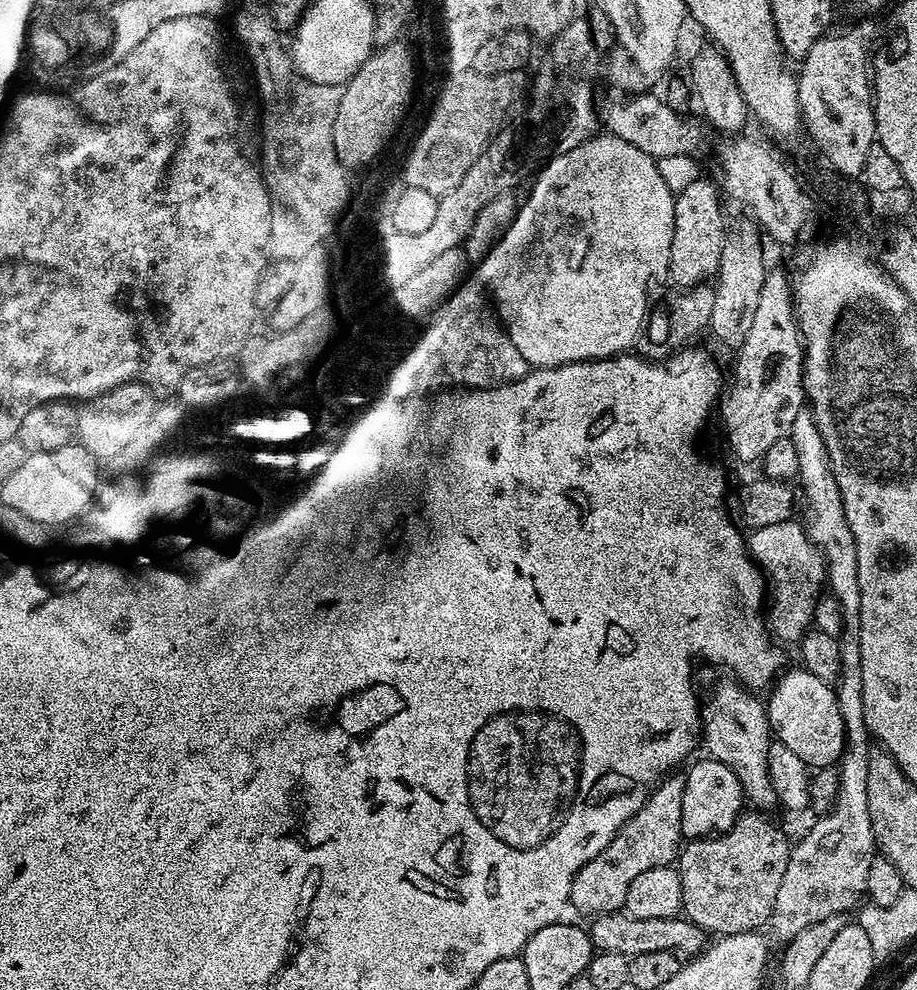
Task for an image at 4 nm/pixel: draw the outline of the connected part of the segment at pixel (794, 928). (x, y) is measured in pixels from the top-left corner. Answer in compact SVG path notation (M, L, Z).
M838 684L835 690L842 711L845 746L838 761L839 788L834 810L816 821L802 841L791 847L772 911L780 912L780 920L792 920L792 924L784 924L791 939L815 922L847 913L860 898L863 899L868 889L866 883L870 866L878 850L870 823L869 802L866 800L872 740L865 724L864 699L862 692L842 694Z

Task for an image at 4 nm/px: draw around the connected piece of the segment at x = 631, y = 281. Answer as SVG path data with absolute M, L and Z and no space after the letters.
M597 134L574 150L563 151L551 159L537 174L532 189L525 194L524 201L517 208L508 194L487 204L476 215L472 235L466 241L467 255L480 263L479 279L494 301L508 337L514 346L518 346L518 354L522 354L533 369L561 368L564 364L578 364L581 360L606 360L627 353L631 349L628 347L639 338L648 320L648 287L652 280L669 275L668 264L672 261L672 243L676 237L676 196L662 178L659 163L630 142L611 134Z

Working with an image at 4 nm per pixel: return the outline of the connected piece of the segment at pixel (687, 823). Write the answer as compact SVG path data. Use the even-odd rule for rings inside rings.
M703 758L684 776L682 794L682 830L681 837L698 840L710 836L719 836L728 832L736 824L741 812L745 811L744 788L738 782L734 770L722 762Z

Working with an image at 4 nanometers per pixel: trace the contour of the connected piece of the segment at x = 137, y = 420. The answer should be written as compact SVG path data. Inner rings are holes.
M119 384L102 394L85 400L76 408L75 439L90 454L97 458L110 458L122 450L122 446L130 446L130 438L138 431L138 426L150 418L158 400L152 389L144 384Z

